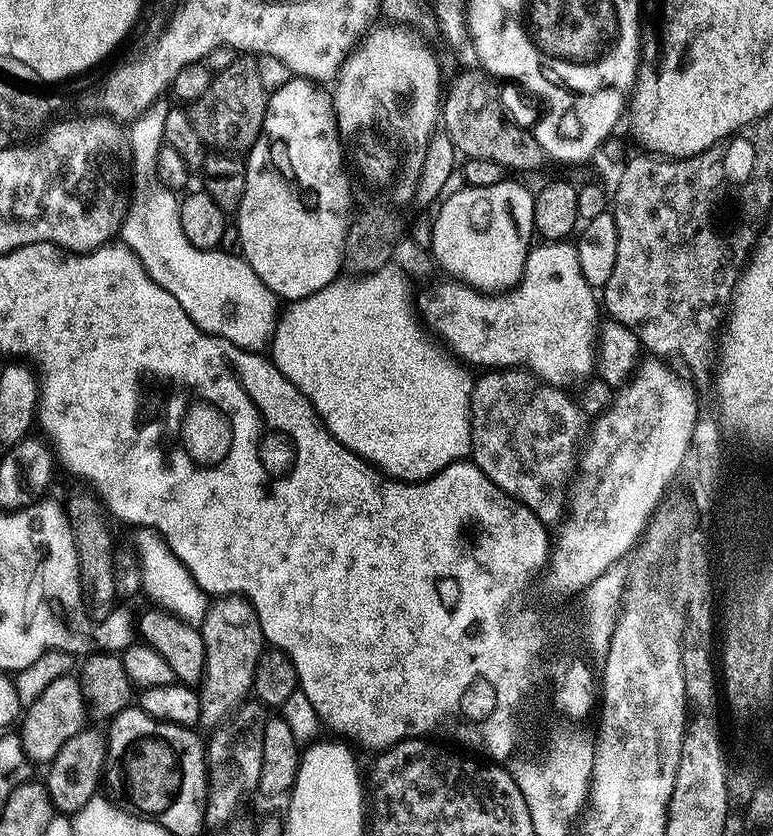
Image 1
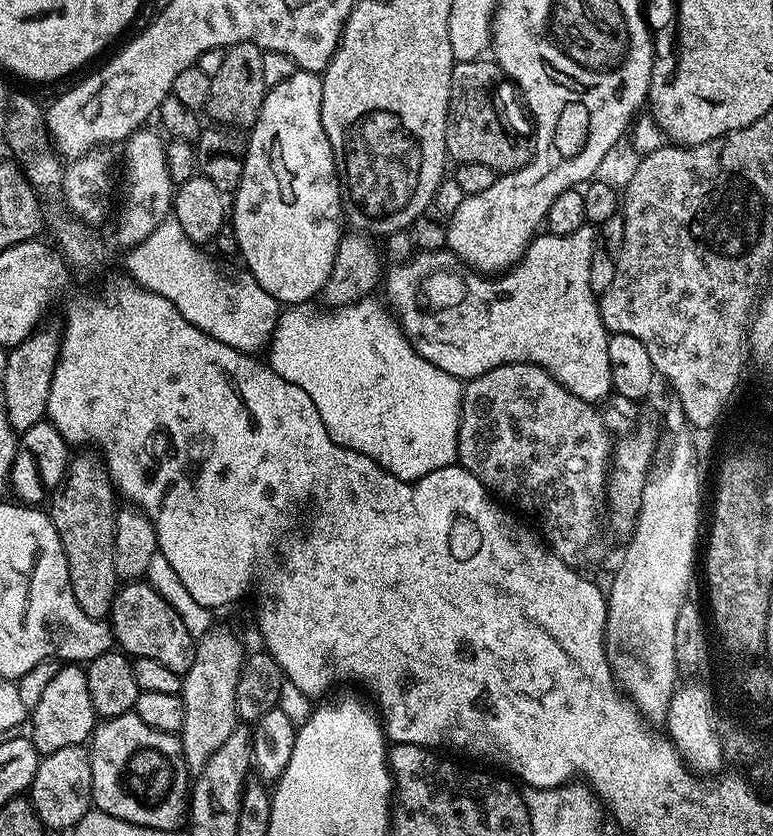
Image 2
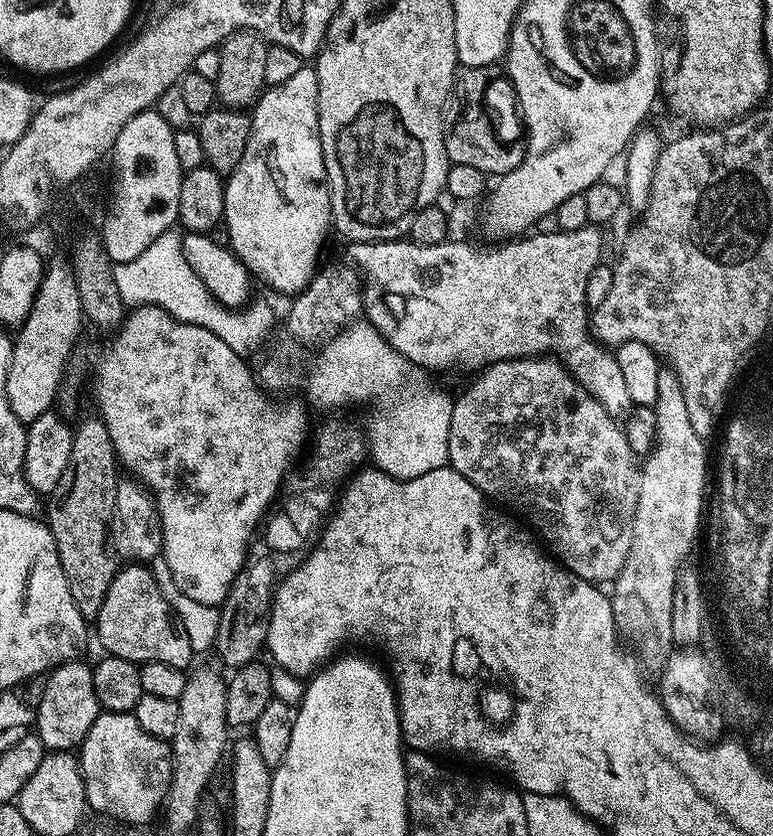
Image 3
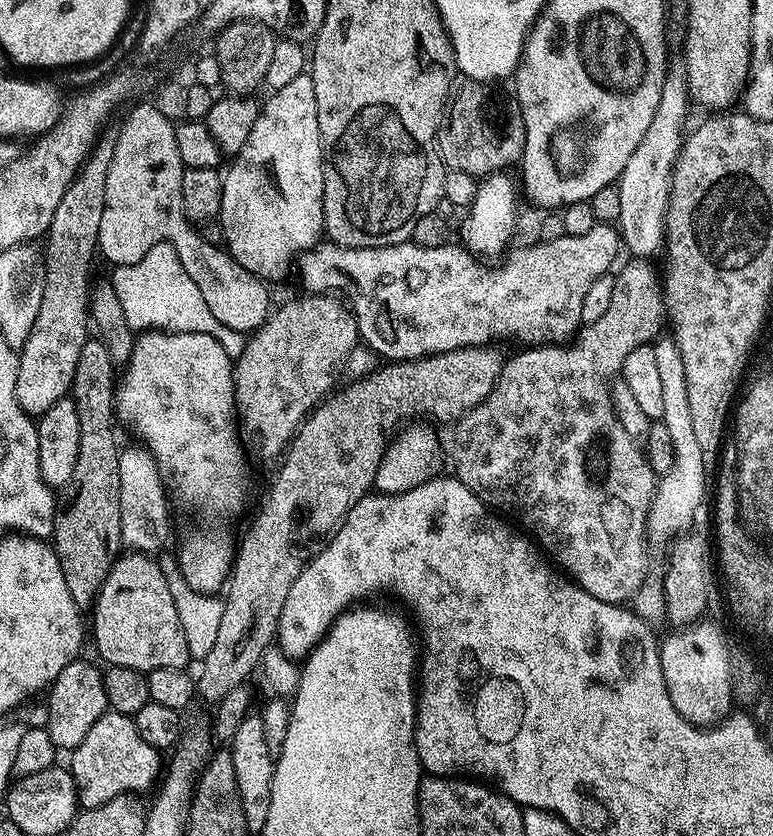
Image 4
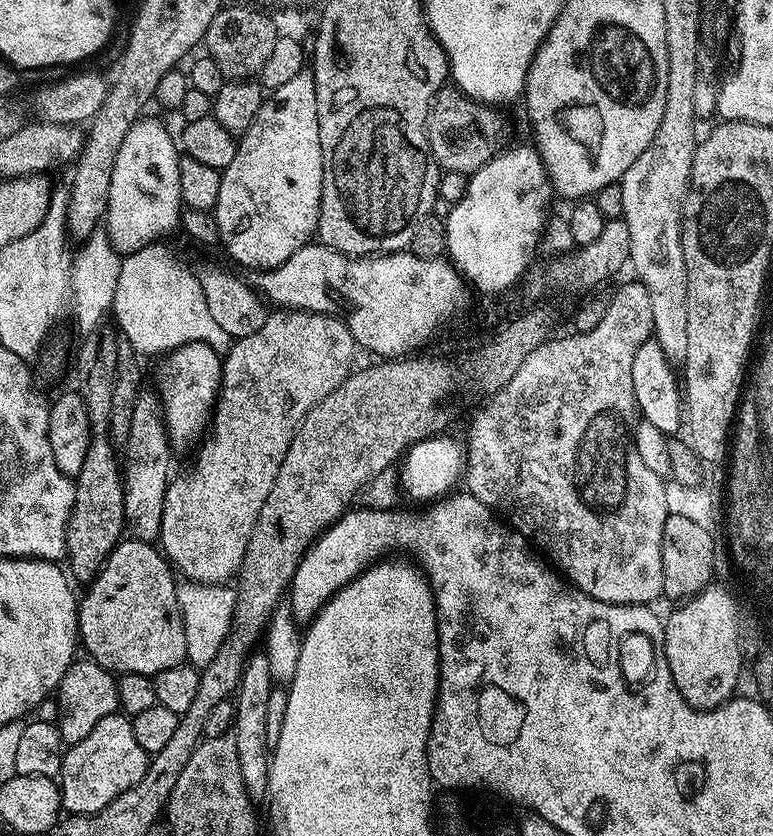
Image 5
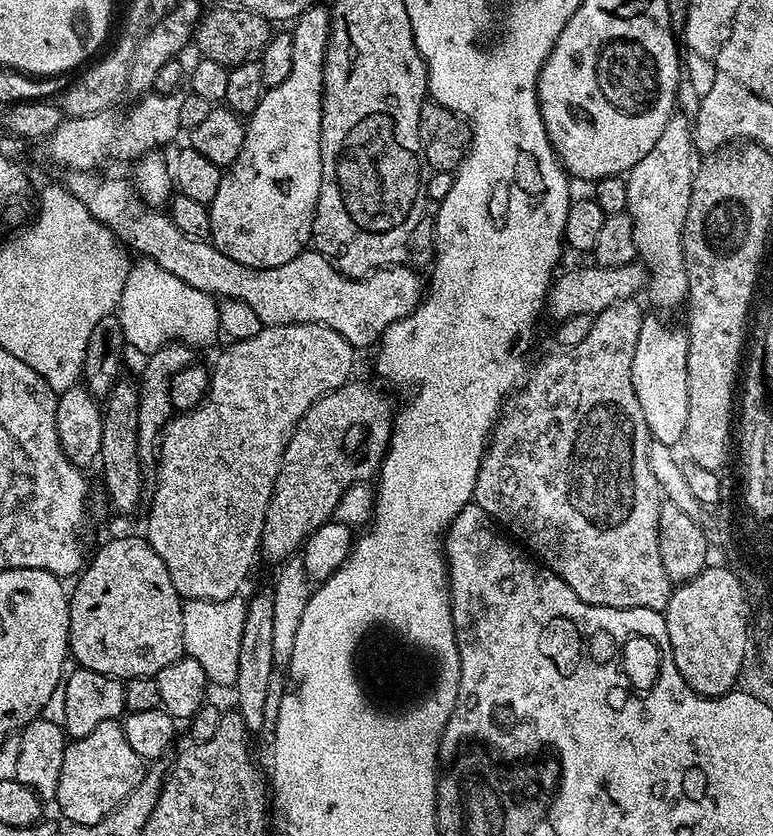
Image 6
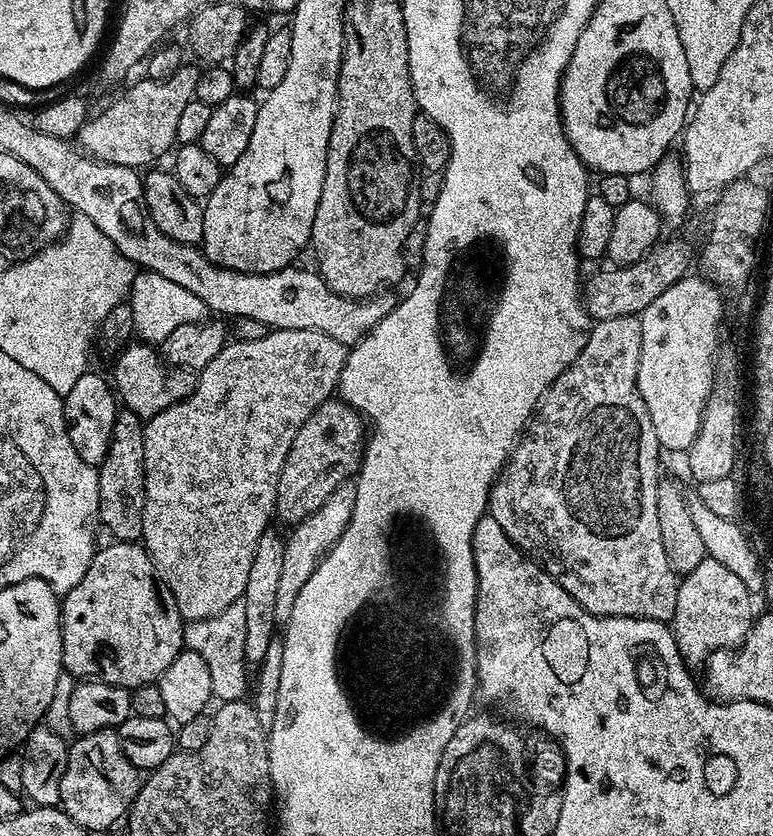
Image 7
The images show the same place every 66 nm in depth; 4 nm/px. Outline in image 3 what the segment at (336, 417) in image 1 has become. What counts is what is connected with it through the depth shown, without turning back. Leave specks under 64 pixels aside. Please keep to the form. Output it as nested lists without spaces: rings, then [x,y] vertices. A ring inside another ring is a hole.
[[[353,322],[349,324],[344,331],[339,332],[337,336],[327,341],[316,354],[316,361],[313,362],[312,369],[308,372],[309,398],[320,408],[344,408],[347,404],[369,404],[372,407],[372,413],[368,416],[368,428],[366,427],[366,448],[370,453],[371,463],[375,467],[386,473],[387,476],[392,476],[395,480],[418,478],[422,474],[430,474],[430,470],[449,467],[448,439],[450,438],[450,418],[452,417],[453,397],[451,395],[447,396],[438,385],[431,384],[428,380],[420,380],[423,376],[426,376],[425,369],[411,364],[405,356],[398,354],[398,350],[391,348],[382,338],[382,334],[378,334],[378,330],[374,330],[371,324],[367,322]]]

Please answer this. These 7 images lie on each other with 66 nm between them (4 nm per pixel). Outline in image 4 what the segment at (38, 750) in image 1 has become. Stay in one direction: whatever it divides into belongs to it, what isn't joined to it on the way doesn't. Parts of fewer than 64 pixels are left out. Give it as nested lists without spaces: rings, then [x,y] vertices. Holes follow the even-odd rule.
[[[77,658],[68,663],[58,674],[58,678],[47,689],[46,705],[48,707],[48,733],[58,750],[71,750],[77,748],[86,738],[90,726],[102,718],[102,714],[109,711],[104,685],[104,672],[96,669],[85,658]]]

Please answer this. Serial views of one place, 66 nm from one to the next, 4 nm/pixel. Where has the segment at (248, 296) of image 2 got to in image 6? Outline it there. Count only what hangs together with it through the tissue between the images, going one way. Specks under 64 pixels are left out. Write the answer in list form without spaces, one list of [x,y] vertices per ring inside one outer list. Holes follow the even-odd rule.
[[[137,259],[131,265],[129,277],[122,289],[120,302],[118,305],[118,315],[125,345],[129,349],[137,348],[143,354],[150,354],[162,346],[166,346],[172,340],[182,340],[186,344],[199,346],[199,344],[212,344],[216,340],[216,335],[221,335],[218,304],[213,297],[202,290],[194,290],[194,286],[186,286],[182,278],[175,274],[170,274],[170,270],[162,270],[158,262],[153,260]]]

